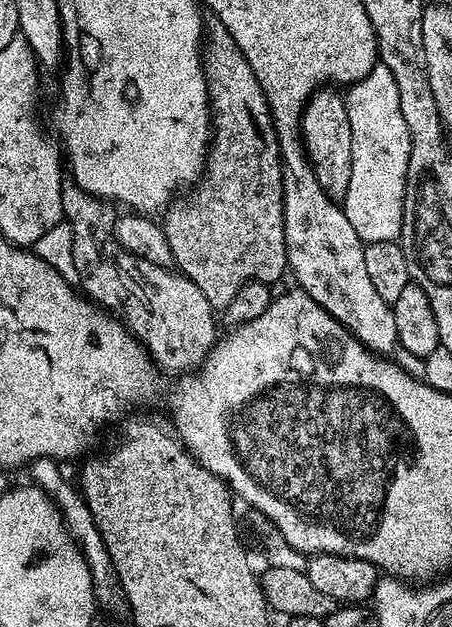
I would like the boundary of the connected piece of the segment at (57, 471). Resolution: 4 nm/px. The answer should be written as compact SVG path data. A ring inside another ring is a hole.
M39 458L28 465L27 473L34 485L42 488L55 505L61 511L61 517L65 523L65 529L73 535L73 541L81 548L85 561L89 564L89 572L93 576L93 594L98 605L105 608L126 607L125 594L121 591L121 585L117 582L117 571L113 569L111 558L107 554L107 546L101 537L101 531L95 526L95 518L76 487L69 485L67 477L61 473L62 465L51 458Z

